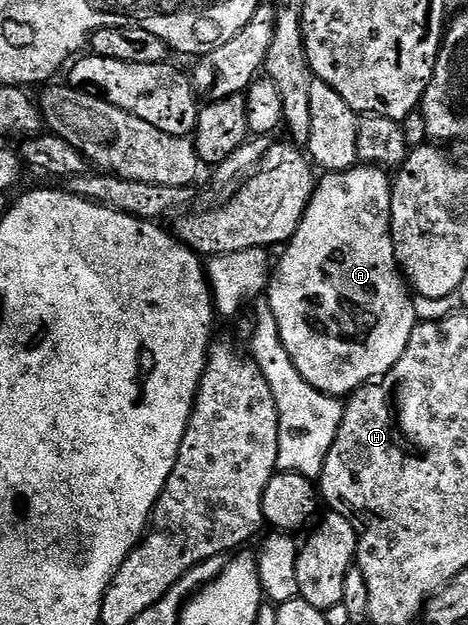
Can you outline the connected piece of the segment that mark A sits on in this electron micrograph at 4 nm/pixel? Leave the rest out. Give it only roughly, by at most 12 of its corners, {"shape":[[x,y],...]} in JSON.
{"shape":[[325,175],[268,287],[300,376],[349,396],[418,317],[392,178]]}

